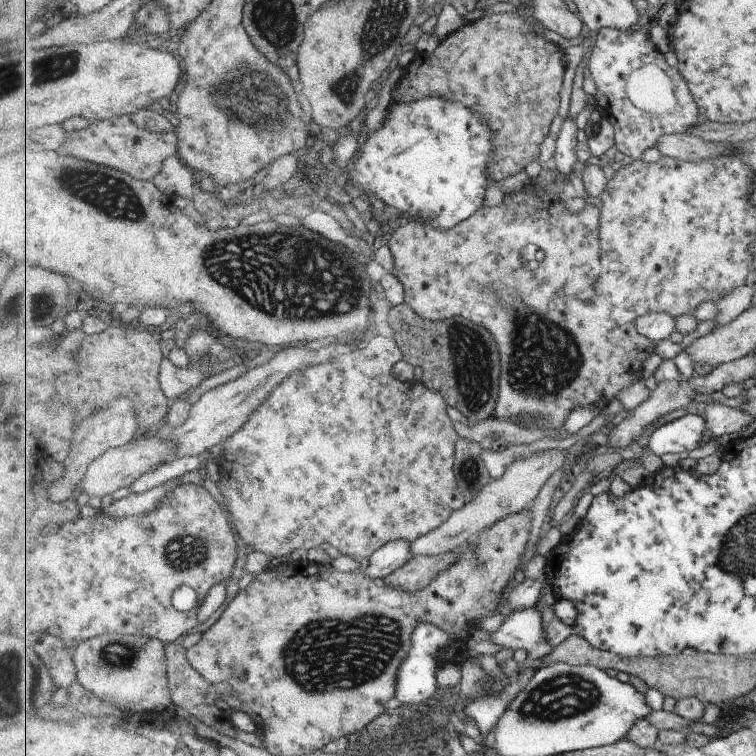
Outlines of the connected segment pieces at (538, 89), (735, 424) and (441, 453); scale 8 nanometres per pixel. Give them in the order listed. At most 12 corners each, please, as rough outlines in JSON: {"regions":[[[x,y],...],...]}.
{"regions":[[[529,2],[420,52],[395,103],[483,112],[499,180],[538,161],[563,102],[564,49]],[[710,403],[700,413],[711,438],[740,432],[754,416],[743,407]],[[368,358],[223,440],[241,544],[369,560],[466,505],[445,397]]]}

